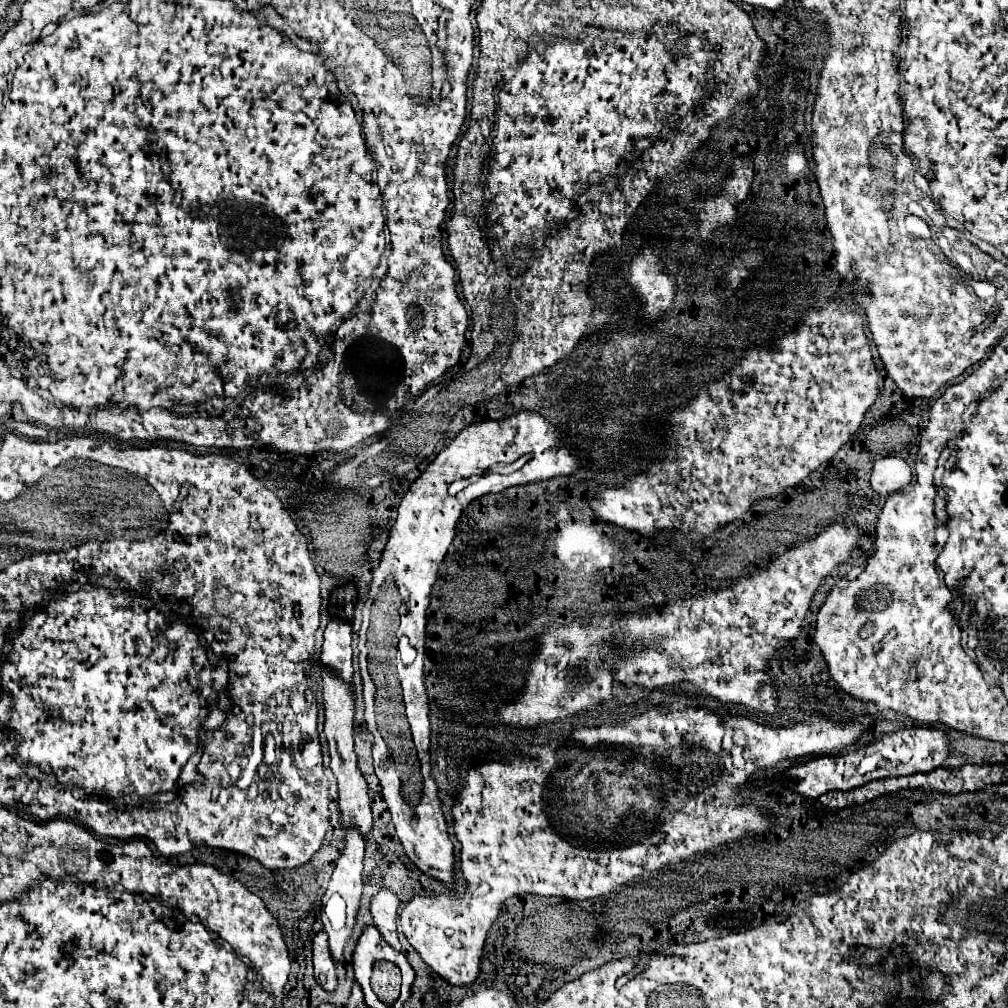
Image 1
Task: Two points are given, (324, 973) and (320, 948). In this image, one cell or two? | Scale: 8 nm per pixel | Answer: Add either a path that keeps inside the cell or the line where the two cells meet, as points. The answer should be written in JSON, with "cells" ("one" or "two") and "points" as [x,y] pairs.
{"cells":"one","points":[[319,961]]}

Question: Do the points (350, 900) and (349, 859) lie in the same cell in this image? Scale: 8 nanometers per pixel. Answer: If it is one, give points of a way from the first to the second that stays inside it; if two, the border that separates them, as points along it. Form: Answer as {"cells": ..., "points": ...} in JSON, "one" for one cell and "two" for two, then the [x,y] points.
{"cells":"one","points":[[348,880]]}

